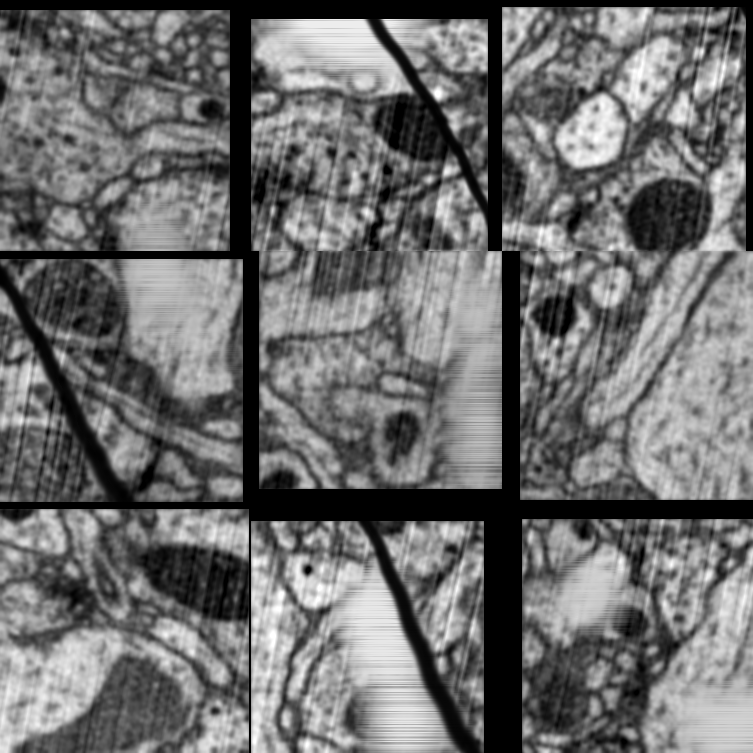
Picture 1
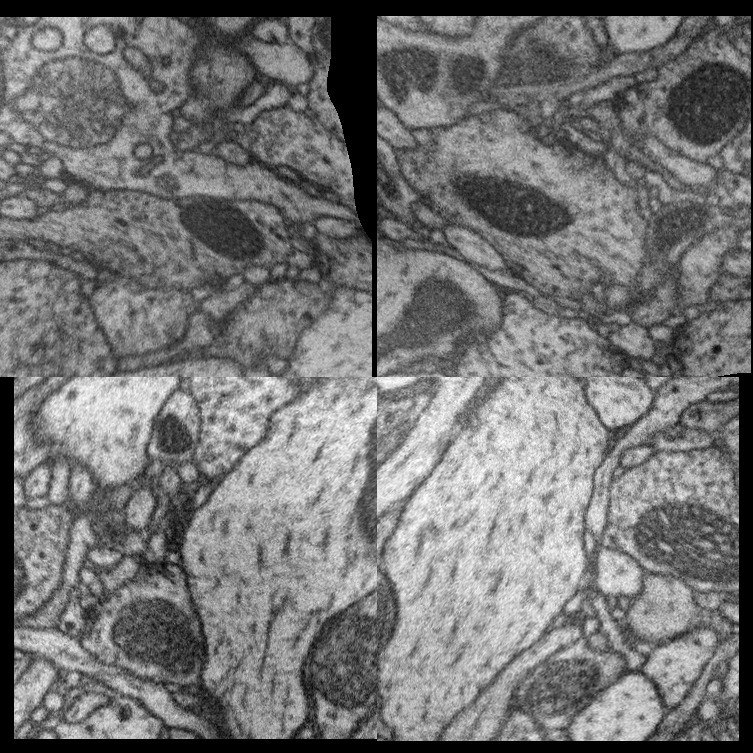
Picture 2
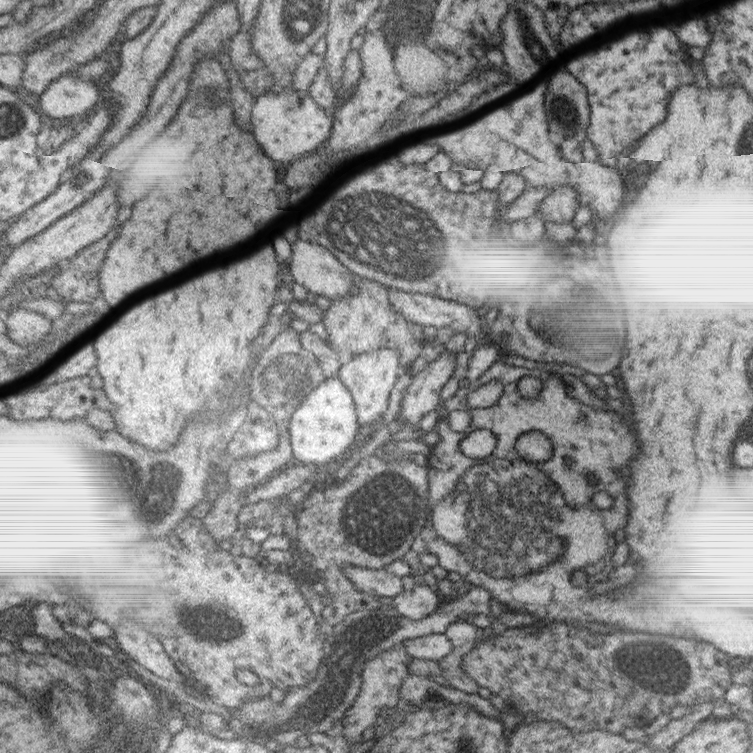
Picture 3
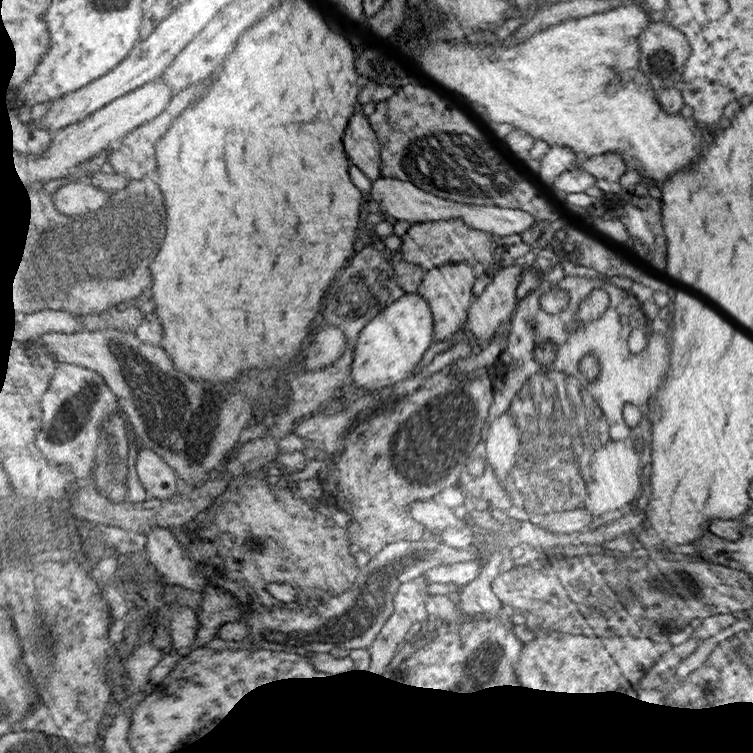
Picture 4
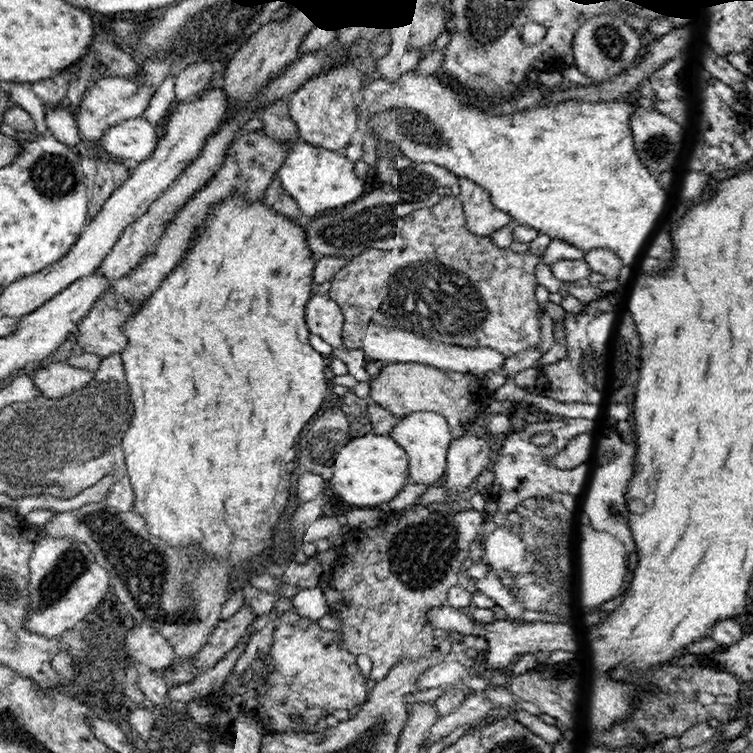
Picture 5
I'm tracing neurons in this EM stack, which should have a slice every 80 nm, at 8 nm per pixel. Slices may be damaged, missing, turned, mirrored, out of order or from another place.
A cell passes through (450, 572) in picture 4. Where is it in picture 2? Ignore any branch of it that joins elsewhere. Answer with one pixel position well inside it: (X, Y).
(21, 209)

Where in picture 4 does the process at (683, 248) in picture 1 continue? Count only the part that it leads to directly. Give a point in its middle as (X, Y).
(422, 448)

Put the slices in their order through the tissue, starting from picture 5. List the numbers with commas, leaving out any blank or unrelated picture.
5, 4, 3, 2, 1

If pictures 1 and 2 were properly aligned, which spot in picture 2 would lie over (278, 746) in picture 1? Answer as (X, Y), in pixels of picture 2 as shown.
(577, 559)

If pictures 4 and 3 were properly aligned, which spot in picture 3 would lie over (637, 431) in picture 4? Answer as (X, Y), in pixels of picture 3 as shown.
(600, 491)

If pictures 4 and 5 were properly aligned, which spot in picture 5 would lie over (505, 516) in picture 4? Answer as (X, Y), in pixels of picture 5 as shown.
(519, 615)

